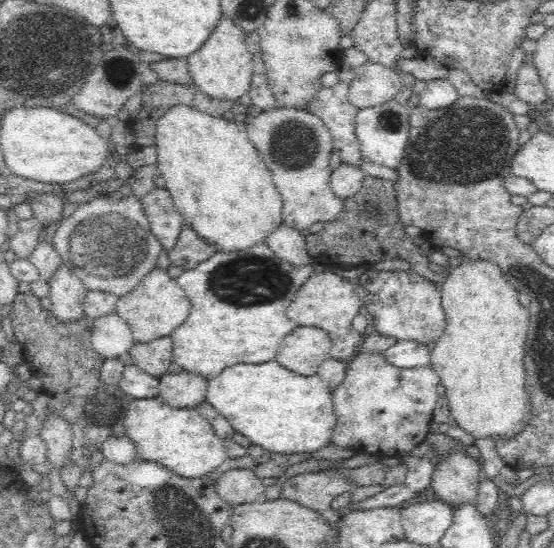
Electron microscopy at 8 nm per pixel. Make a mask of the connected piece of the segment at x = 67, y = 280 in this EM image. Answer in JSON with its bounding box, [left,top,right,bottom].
[48,264,87,322]

